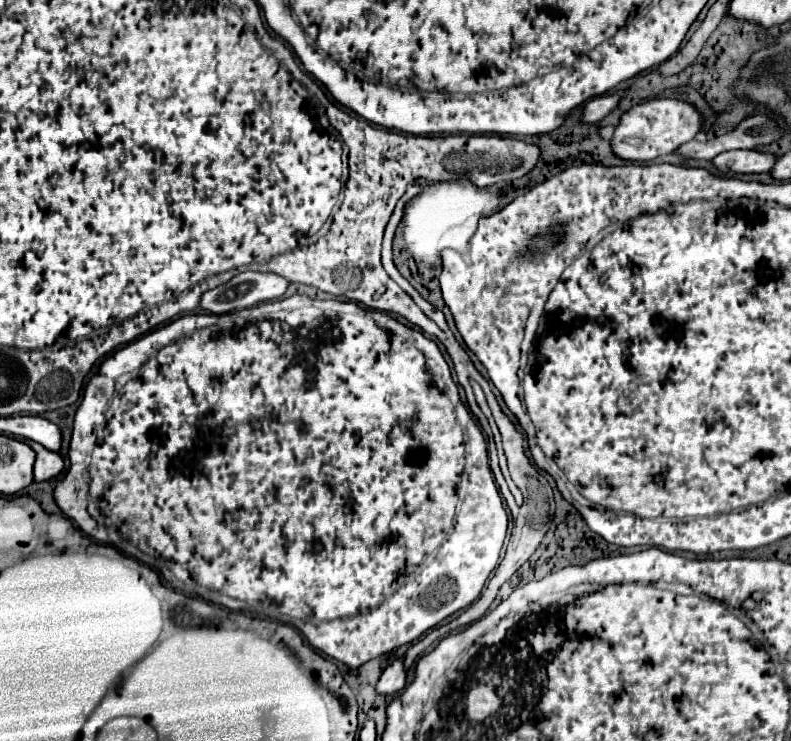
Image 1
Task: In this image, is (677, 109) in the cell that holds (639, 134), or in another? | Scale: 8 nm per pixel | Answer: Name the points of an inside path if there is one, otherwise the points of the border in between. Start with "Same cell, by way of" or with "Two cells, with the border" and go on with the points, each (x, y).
Same cell, by way of (649, 134)

